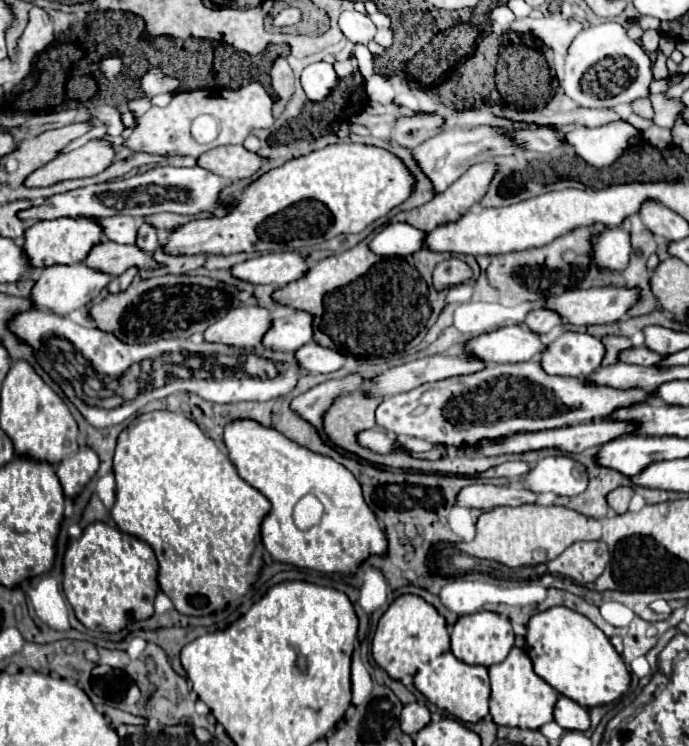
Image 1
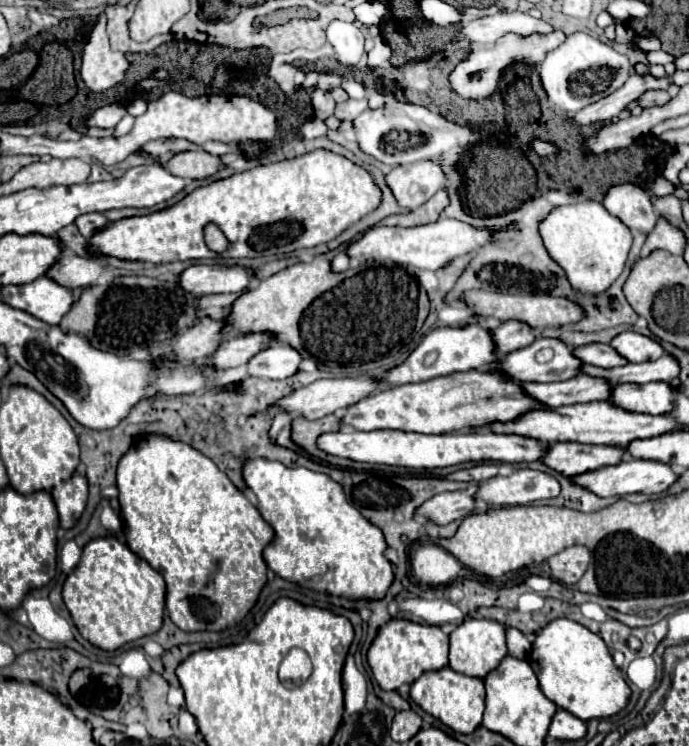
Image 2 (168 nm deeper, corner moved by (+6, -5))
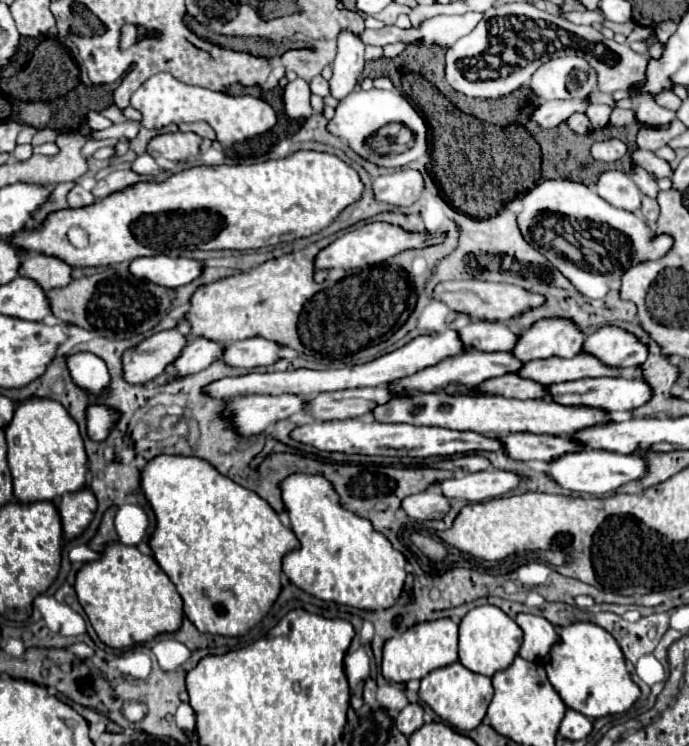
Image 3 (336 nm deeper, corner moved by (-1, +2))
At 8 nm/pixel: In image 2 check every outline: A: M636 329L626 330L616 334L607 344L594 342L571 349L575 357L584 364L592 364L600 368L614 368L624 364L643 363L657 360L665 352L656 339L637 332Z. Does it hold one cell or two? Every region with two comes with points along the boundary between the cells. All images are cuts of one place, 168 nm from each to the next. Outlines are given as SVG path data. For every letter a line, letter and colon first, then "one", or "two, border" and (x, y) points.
A: two, border (607, 343), (618, 353), (627, 363)

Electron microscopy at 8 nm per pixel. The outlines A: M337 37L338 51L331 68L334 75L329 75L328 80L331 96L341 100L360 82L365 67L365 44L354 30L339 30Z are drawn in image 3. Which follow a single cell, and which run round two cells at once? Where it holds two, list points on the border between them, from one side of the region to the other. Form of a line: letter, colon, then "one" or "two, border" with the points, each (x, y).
A: one

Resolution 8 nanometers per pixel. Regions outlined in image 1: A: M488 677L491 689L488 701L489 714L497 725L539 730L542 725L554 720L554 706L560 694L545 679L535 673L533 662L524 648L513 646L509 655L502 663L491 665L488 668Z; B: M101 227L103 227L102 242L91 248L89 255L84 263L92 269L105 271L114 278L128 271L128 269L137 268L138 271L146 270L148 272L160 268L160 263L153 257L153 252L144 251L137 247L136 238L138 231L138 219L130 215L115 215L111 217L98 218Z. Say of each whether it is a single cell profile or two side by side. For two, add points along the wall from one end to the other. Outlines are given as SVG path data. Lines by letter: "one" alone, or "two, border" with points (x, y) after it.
A: one
B: two, border (103, 239), (108, 238), (120, 243), (135, 244)

